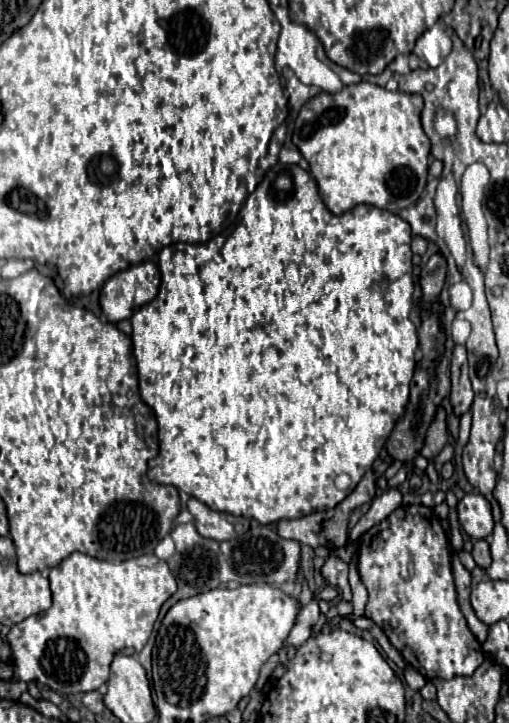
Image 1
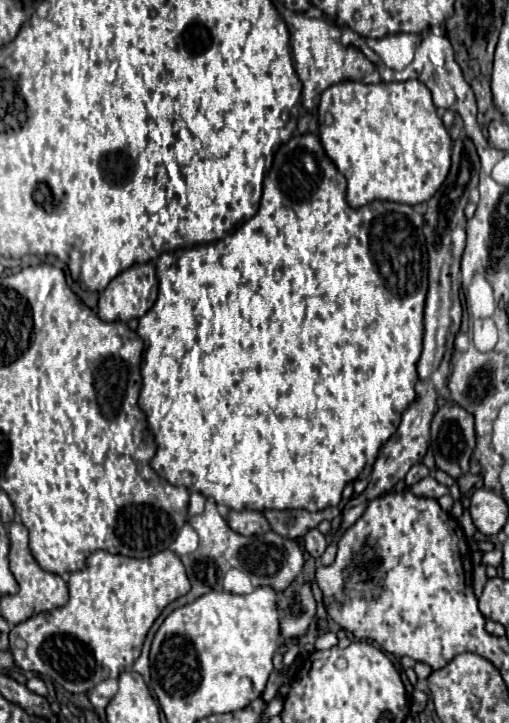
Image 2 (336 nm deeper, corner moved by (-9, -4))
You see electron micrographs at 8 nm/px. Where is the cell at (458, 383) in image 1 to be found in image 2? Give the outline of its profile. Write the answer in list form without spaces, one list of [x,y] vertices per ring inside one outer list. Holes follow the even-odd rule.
[[[440,404],[432,424],[430,424],[430,450],[434,452],[436,468],[450,474],[452,478],[460,478],[470,468],[470,458],[474,452],[476,434],[474,434],[474,416],[462,410],[456,404]]]

